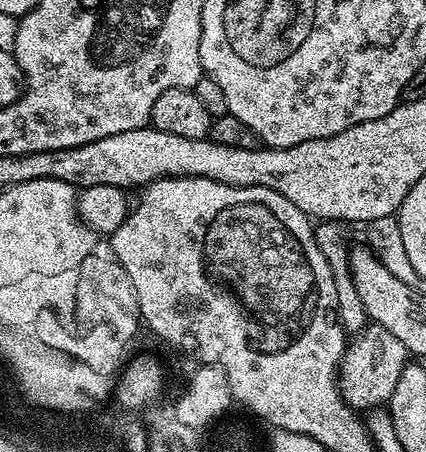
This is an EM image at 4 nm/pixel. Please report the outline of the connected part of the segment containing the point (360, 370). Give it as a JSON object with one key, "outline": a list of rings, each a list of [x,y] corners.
{"outline":[[[369,324],[347,343],[338,371],[340,394],[357,412],[365,412],[371,406],[383,407],[392,397],[398,376],[402,376],[409,361],[410,355],[402,340],[395,338],[391,332],[386,332],[386,328]]]}

